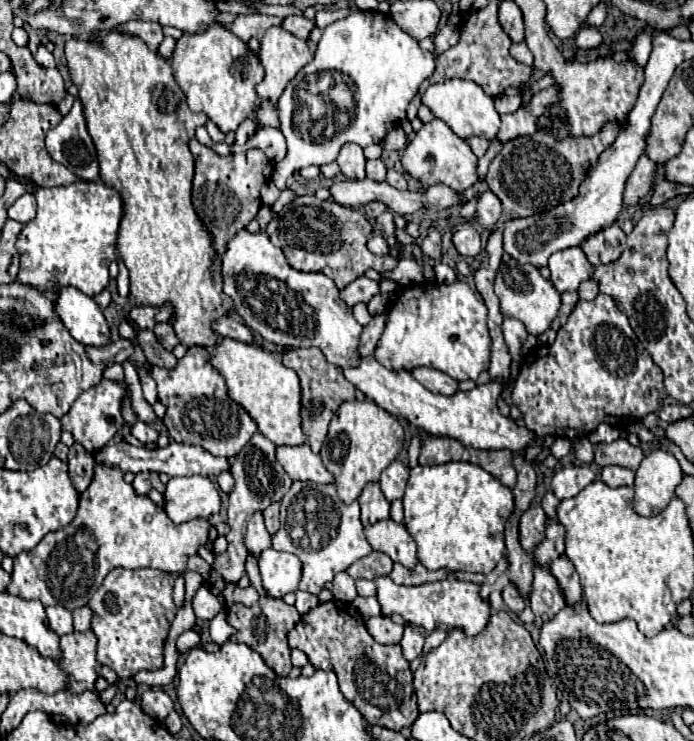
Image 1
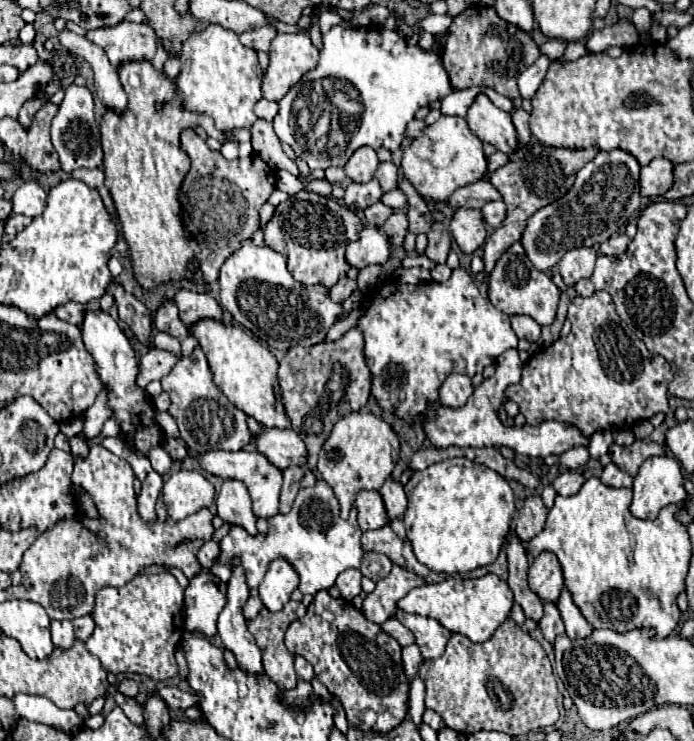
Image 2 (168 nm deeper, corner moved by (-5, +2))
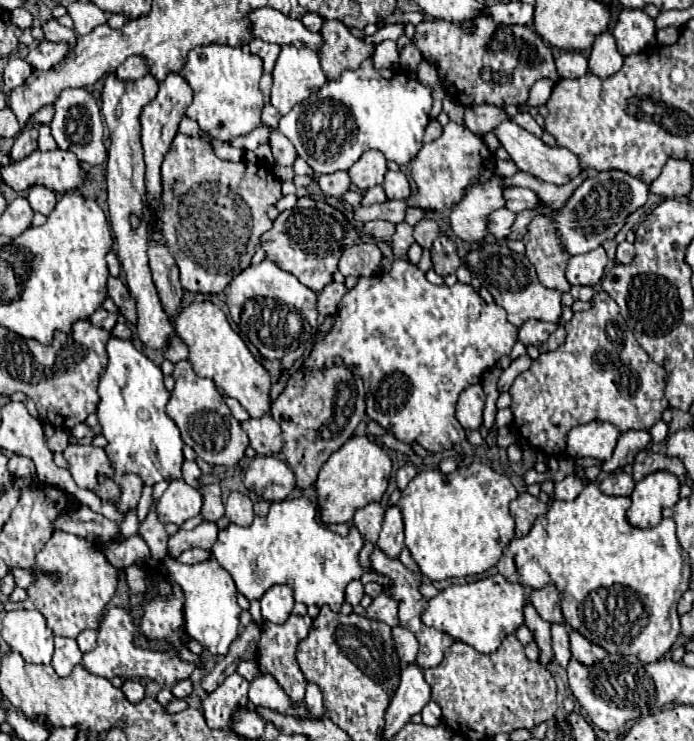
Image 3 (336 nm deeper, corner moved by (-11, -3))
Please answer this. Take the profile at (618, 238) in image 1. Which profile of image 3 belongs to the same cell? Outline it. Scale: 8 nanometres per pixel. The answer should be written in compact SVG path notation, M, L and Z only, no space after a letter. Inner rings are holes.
M623 241L623 243L617 245L617 261L619 261L621 265L629 265L629 263L633 261L633 257L635 257L635 249L633 249L631 243Z

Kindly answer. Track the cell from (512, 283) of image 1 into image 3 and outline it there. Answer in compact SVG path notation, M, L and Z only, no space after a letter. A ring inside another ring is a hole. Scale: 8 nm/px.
M481 243L477 249L465 255L467 269L477 275L481 285L493 295L495 303L503 307L515 327L521 327L527 319L551 321L557 323L561 319L561 293L557 289L547 289L539 283L535 267L527 261L525 255L511 251L505 243Z

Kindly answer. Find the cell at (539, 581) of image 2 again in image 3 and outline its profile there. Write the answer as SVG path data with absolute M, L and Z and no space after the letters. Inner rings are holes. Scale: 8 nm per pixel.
M547 585L539 591L533 591L529 595L533 607L537 609L539 617L547 623L563 623L563 615L559 611L559 591L555 585Z

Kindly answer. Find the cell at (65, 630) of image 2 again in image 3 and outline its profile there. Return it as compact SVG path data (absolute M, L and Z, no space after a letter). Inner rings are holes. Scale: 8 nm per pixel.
M55 637L55 653L51 659L51 667L59 677L67 677L75 665L81 663L83 653L79 651L75 639L67 637Z

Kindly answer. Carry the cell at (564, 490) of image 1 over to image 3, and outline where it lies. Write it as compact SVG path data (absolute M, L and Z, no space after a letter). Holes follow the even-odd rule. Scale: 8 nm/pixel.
M567 475L563 481L555 483L553 497L559 501L573 501L583 489L583 481L577 475Z

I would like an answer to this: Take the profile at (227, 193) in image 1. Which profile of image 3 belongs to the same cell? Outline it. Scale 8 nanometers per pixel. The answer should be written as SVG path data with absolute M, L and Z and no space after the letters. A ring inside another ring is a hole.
M177 133L169 153L163 159L161 181L163 181L161 227L167 239L167 247L171 247L171 255L175 255L175 261L179 265L183 289L203 295L223 293L225 287L233 281L233 277L249 267L259 237L271 229L267 207L281 199L281 181L266 165L261 167L247 160L223 161L213 153L207 141L187 137L183 133Z

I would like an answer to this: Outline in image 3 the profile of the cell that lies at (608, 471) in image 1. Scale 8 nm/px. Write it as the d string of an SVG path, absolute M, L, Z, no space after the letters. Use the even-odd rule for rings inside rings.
M615 471L615 473L611 473L607 479L603 479L599 483L599 489L605 495L623 495L623 497L629 497L633 487L635 487L635 481L625 471Z

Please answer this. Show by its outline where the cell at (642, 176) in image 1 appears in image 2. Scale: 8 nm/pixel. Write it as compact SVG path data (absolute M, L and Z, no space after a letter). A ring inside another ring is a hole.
M655 158L641 168L641 196L657 198L663 196L673 184L673 164L667 158Z

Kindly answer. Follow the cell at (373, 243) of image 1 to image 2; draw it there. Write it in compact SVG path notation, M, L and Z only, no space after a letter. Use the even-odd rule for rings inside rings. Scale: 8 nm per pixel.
M367 226L359 234L357 242L351 242L345 252L345 260L353 268L365 268L369 264L385 264L391 254L389 240L381 234L377 226Z

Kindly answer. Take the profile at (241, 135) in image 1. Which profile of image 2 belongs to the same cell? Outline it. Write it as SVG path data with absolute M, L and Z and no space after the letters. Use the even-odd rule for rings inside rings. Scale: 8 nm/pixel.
M257 118L249 132L251 132L253 150L255 150L271 168L277 168L277 170L291 170L291 162L293 162L293 160L287 158L285 152L281 150L279 138L277 138L277 134L273 132L271 122Z

